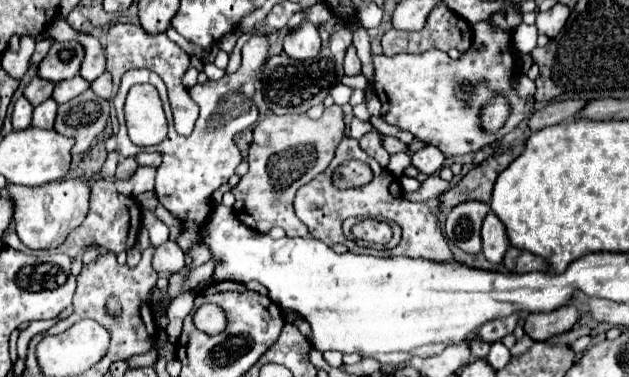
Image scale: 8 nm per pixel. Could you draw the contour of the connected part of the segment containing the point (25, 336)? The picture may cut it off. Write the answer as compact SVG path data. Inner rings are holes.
M54 318L54 320L42 320L42 322L30 322L30 324L20 332L20 336L18 336L18 356L20 356L22 360L26 360L28 342L30 342L36 334L40 334L40 332L48 330L50 326L54 326L56 322L58 322L56 318Z

